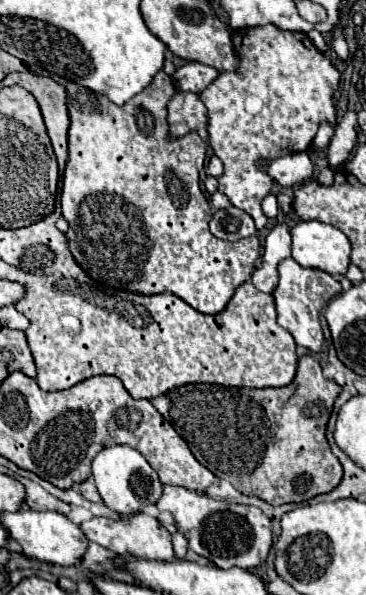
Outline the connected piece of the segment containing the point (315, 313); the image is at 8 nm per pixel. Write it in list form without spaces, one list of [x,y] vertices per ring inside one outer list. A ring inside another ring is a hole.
[[[292,257],[280,261],[278,273],[280,273],[280,279],[272,293],[274,301],[276,301],[276,311],[278,311],[278,325],[284,327],[296,339],[296,345],[318,353],[324,345],[324,333],[322,333],[322,325],[320,325],[320,309],[328,299],[336,297],[342,291],[342,287],[332,275],[328,275],[320,269],[302,267]]]

